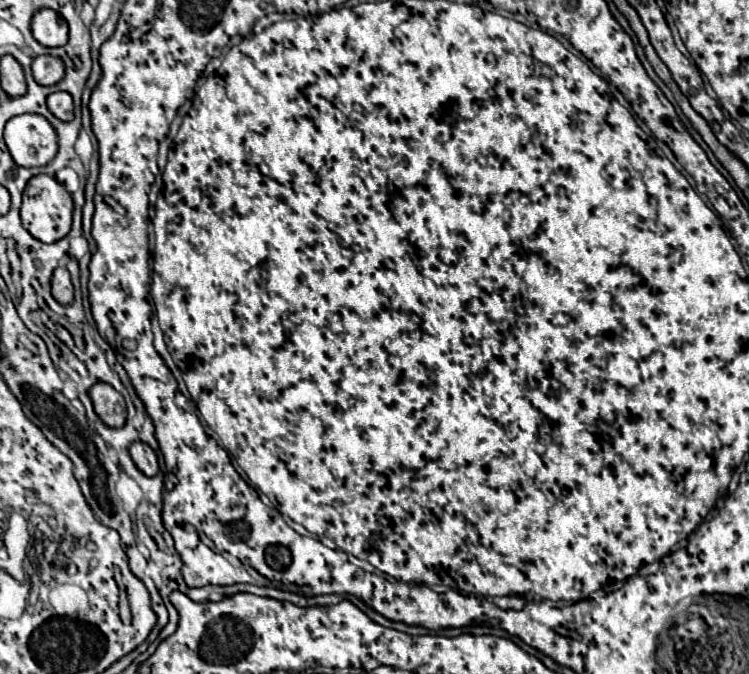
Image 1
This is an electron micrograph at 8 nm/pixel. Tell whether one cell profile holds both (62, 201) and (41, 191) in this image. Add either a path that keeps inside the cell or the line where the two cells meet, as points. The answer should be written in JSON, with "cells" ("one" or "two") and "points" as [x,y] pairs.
{"cells":"one","points":[[51,199]]}

